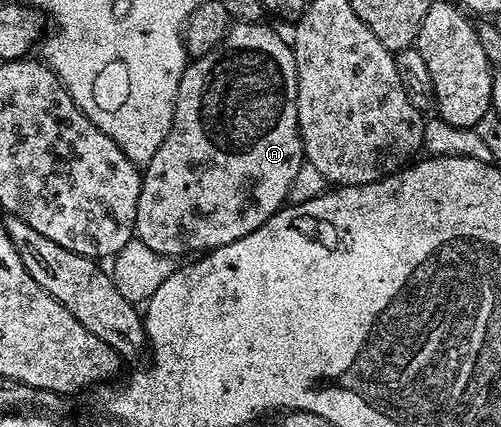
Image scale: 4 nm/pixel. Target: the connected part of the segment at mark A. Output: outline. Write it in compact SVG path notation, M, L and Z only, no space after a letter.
M263 21L236 22L229 25L228 35L213 50L206 52L206 56L191 59L185 66L184 75L181 76L178 84L176 107L170 124L170 132L166 136L166 140L162 140L162 148L158 148L158 152L154 152L154 156L142 170L134 234L142 244L146 244L146 248L150 248L150 252L158 252L162 256L176 260L179 259L179 254L196 256L201 252L216 250L219 246L234 244L234 240L242 240L242 236L250 236L250 232L254 232L254 228L266 224L266 220L270 220L270 216L278 213L288 202L290 184L298 173L298 168L302 168L302 164L306 160L298 128L296 65L291 45L285 39L283 42L270 27L264 25Z

